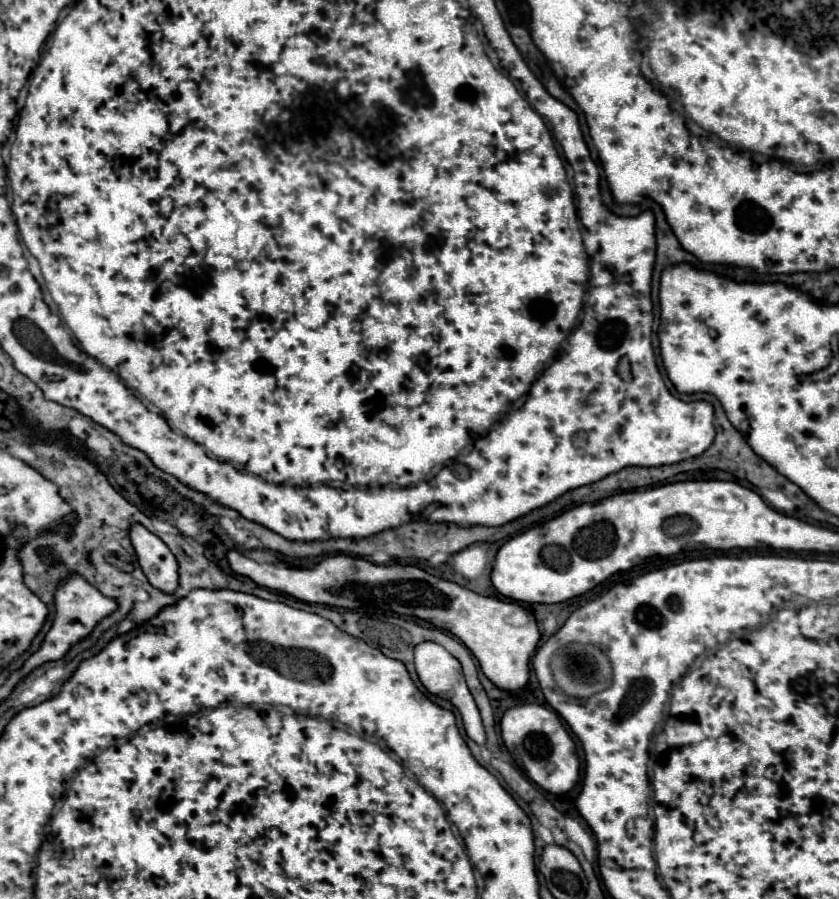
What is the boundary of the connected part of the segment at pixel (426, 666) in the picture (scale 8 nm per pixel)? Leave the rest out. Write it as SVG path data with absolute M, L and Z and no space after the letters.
M421 642L415 648L415 668L417 668L419 680L427 688L427 692L449 700L461 712L461 718L463 718L463 724L465 724L465 734L473 742L483 746L485 744L485 730L483 730L481 716L479 716L479 710L475 706L475 700L473 700L473 696L471 696L471 692L469 692L469 688L463 680L463 670L459 668L459 660L455 660L455 656L451 656L443 646L439 646L435 642Z

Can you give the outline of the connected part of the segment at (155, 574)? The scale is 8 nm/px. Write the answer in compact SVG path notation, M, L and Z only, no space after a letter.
M139 524L131 528L131 542L149 584L161 592L175 594L179 588L179 564L167 544Z

